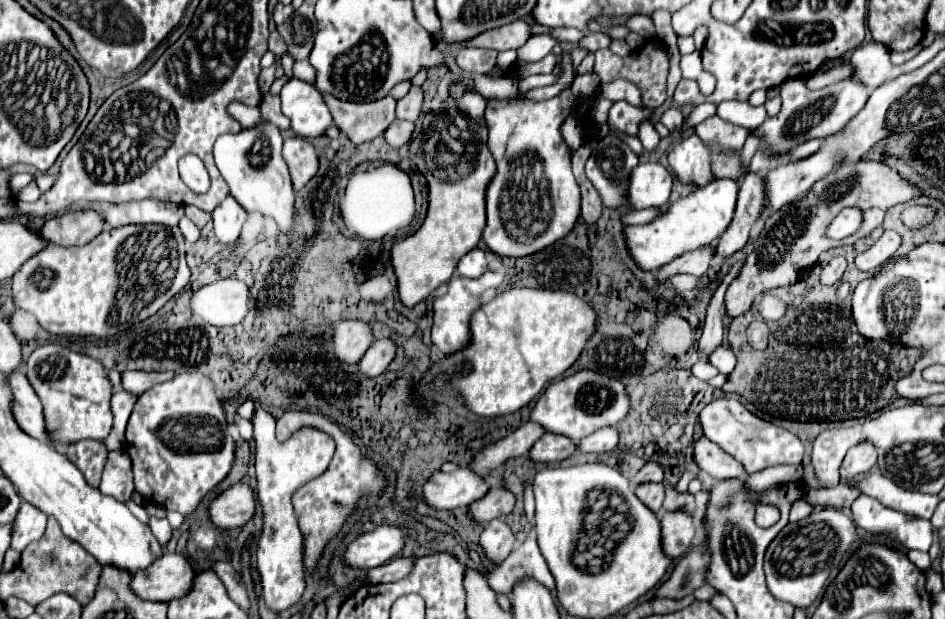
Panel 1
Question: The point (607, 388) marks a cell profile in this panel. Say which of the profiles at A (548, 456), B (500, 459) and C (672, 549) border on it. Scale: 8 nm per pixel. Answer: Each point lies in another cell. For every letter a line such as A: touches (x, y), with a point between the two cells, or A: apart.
A: touches (561, 435)
B: touches (538, 424)
C: apart

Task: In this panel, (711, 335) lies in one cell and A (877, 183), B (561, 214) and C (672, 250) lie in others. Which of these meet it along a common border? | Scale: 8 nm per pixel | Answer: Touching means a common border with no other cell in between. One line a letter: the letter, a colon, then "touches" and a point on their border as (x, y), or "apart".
A: touches (728, 287)
B: apart
C: apart

